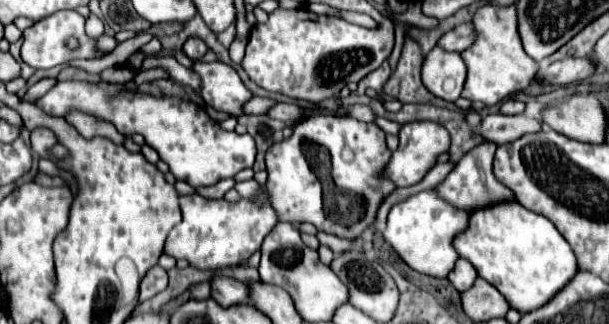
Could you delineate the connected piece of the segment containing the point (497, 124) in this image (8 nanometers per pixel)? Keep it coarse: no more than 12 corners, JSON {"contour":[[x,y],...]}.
{"contour":[[489,114],[479,134],[507,144],[523,134],[539,132],[543,122],[525,114]]}

